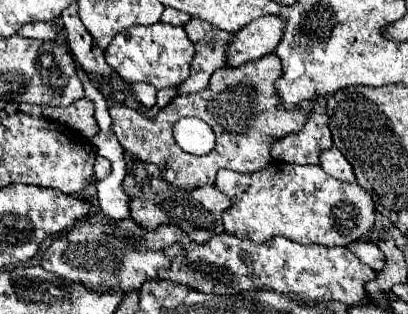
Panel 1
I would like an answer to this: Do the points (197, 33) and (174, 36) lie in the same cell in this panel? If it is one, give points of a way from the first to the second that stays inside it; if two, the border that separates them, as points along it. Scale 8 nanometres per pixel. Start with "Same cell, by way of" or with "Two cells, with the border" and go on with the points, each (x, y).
Two cells, with the border (177, 86), (188, 78), (190, 65), (195, 53), (194, 44), (188, 39), (182, 26)

